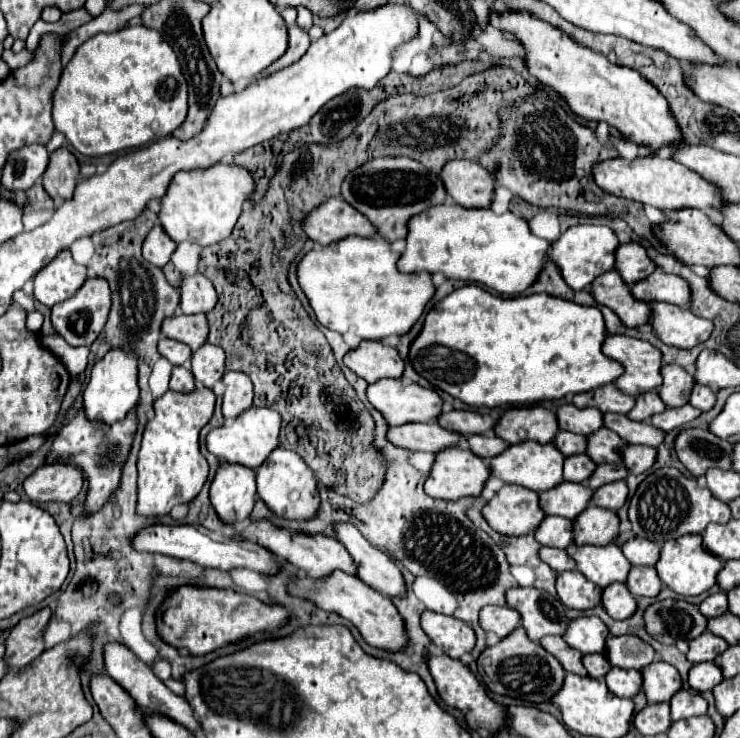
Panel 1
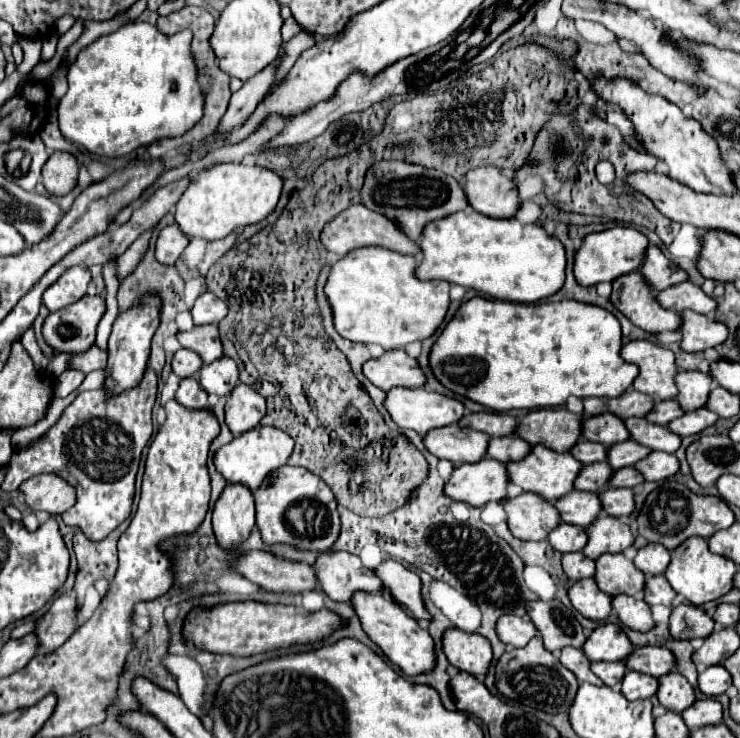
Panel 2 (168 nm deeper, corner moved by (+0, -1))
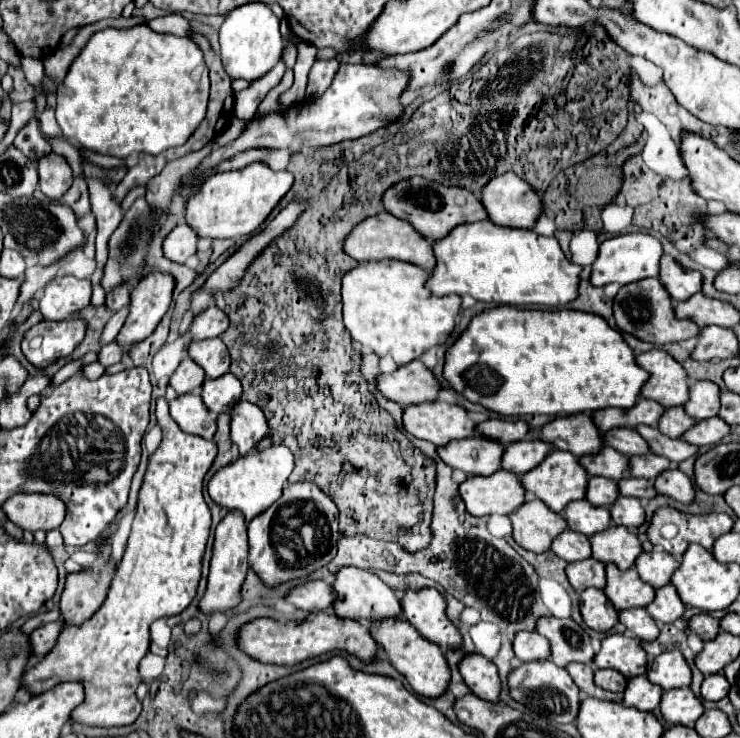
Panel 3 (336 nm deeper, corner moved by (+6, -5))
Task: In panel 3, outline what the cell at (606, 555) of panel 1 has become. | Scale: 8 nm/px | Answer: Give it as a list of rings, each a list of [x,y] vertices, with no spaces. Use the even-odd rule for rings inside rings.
[[[607,563],[605,573],[607,573],[607,585],[603,593],[615,605],[617,611],[631,607],[645,607],[647,603],[653,601],[655,589],[649,583],[641,581],[633,567],[621,571],[613,563]]]

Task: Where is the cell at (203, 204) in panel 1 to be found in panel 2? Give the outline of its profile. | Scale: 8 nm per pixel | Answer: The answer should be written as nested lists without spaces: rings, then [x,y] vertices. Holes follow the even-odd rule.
[[[221,163],[201,171],[197,179],[193,179],[177,203],[175,221],[189,237],[203,237],[207,241],[225,239],[237,227],[265,221],[275,211],[281,189],[283,177],[271,169],[259,165]]]

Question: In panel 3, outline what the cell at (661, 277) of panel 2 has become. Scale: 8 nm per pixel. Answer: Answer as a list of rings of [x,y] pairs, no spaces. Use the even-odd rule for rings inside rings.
[[[663,255],[659,263],[659,281],[673,301],[689,299],[693,293],[701,291],[701,273],[689,269],[685,271],[671,255]]]

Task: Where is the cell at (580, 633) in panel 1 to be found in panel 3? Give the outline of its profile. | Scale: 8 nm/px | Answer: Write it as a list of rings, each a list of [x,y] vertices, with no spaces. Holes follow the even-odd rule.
[[[609,635],[601,641],[601,649],[595,655],[593,663],[599,669],[615,669],[627,679],[643,675],[647,669],[647,653],[643,651],[637,637],[631,635]]]

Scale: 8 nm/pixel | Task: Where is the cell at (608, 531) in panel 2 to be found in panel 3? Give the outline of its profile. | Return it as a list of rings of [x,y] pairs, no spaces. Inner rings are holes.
[[[607,527],[599,535],[591,537],[593,557],[603,563],[615,563],[619,569],[633,567],[635,559],[641,555],[641,543],[637,535],[627,527]]]

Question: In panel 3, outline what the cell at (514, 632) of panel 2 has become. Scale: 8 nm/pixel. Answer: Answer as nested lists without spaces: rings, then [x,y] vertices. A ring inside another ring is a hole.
[[[519,631],[513,639],[513,651],[521,661],[549,659],[549,643],[537,631]]]

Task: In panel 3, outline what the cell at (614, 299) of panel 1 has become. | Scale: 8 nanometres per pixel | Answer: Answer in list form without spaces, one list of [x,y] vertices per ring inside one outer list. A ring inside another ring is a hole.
[[[641,279],[639,283],[629,283],[619,289],[615,295],[613,303],[613,313],[617,327],[625,333],[635,335],[641,341],[649,341],[653,345],[665,345],[665,343],[675,343],[681,339],[697,337],[699,327],[687,319],[675,319],[673,307],[671,307],[671,297],[659,283],[659,279]]]

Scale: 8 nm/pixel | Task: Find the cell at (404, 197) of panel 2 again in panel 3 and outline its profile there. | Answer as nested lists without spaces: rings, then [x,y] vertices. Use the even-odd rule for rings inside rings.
[[[409,177],[405,181],[391,185],[383,195],[383,207],[387,213],[395,215],[397,219],[411,223],[411,227],[415,227],[415,231],[419,231],[419,235],[423,235],[429,241],[443,239],[459,223],[487,219],[483,205],[467,189],[447,187],[435,181],[427,181],[423,177]]]

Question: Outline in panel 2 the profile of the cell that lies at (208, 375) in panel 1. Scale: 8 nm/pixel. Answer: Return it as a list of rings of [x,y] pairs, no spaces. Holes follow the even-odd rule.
[[[225,357],[217,363],[209,363],[199,373],[199,383],[209,395],[229,395],[233,387],[239,383],[239,369],[233,363],[233,359]]]

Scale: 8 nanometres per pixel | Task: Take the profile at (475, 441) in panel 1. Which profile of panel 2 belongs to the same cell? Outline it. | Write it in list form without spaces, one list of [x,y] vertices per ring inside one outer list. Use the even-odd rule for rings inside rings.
[[[517,435],[511,437],[493,437],[489,441],[487,455],[501,461],[501,463],[511,463],[511,461],[521,461],[525,455],[531,453],[531,445],[519,439]]]

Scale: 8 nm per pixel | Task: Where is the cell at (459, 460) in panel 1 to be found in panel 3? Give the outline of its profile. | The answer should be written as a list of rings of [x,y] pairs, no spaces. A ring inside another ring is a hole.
[[[503,469],[495,471],[493,475],[473,475],[467,477],[461,485],[459,485],[459,497],[465,503],[467,511],[475,517],[483,517],[483,515],[509,515],[513,513],[523,501],[525,501],[525,491],[519,483],[519,477],[515,473],[507,473]]]

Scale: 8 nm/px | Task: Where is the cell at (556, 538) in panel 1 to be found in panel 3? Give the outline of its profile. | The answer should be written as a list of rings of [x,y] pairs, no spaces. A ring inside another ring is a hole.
[[[571,529],[559,533],[559,537],[553,539],[551,549],[555,551],[555,555],[559,555],[561,559],[565,559],[567,563],[571,561],[581,561],[591,557],[591,543],[589,537],[575,533]]]

